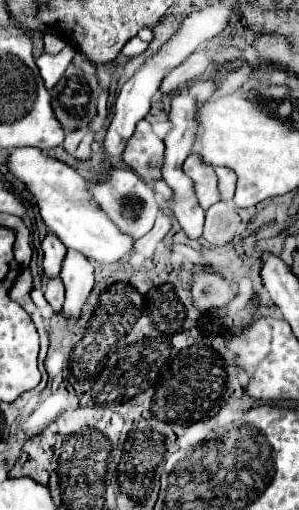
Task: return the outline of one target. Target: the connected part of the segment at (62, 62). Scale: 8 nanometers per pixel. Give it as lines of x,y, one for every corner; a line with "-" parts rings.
67,45
67,47
65,47
61,53
57,53
57,55
47,55
47,53
43,53
43,55
37,57
37,67
39,67
39,71
41,71
41,77
43,77
47,89
51,89
51,87
61,79
61,75
63,75
65,69
69,67
73,55
75,55
75,49

